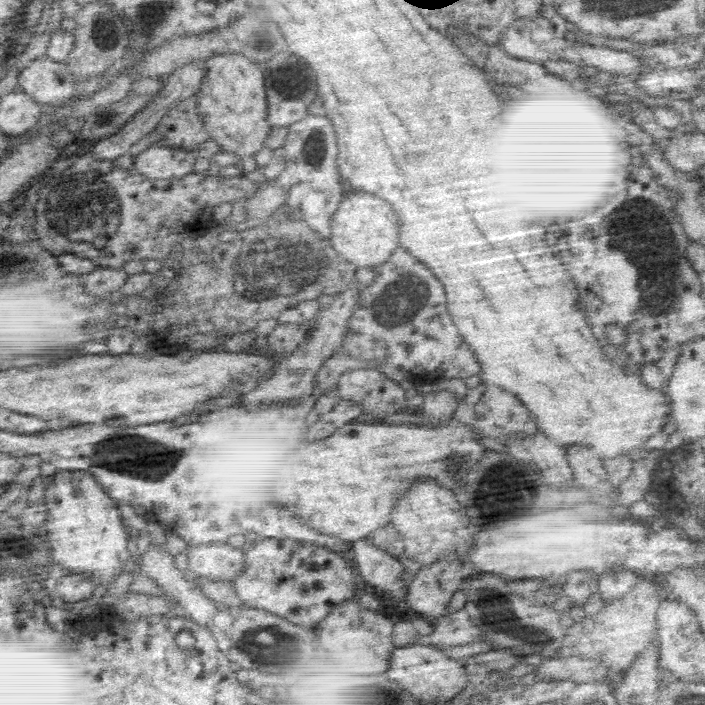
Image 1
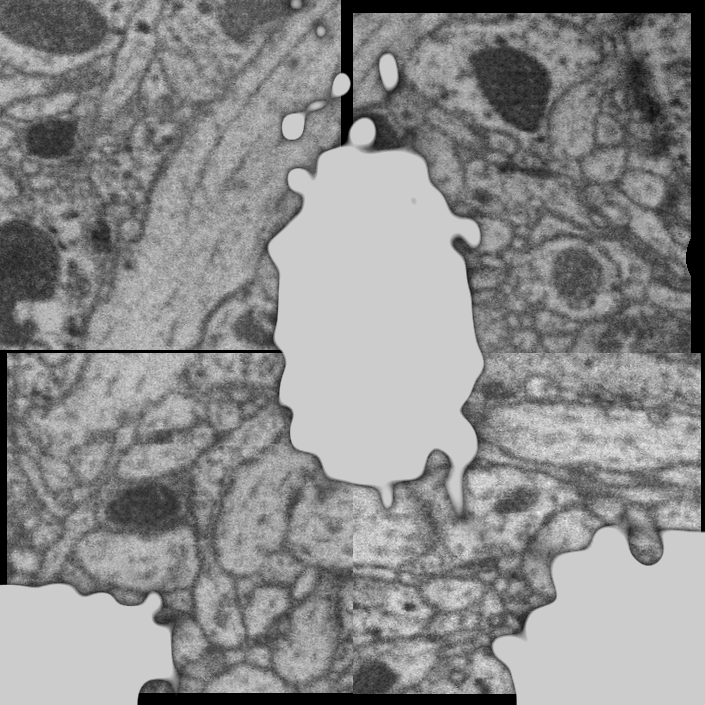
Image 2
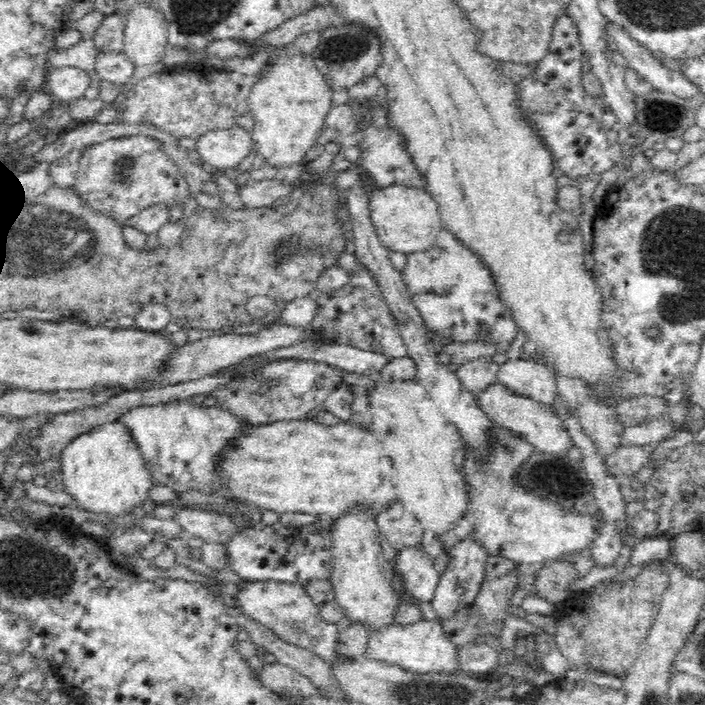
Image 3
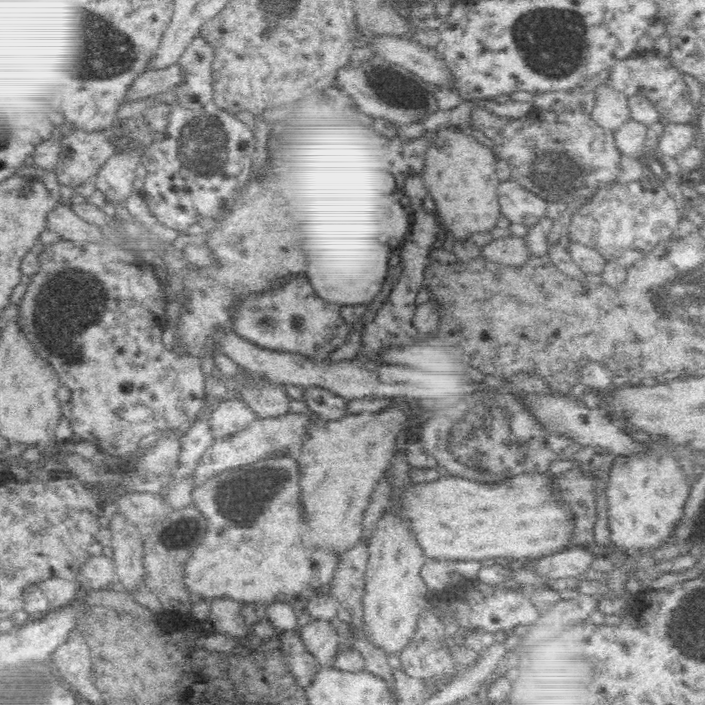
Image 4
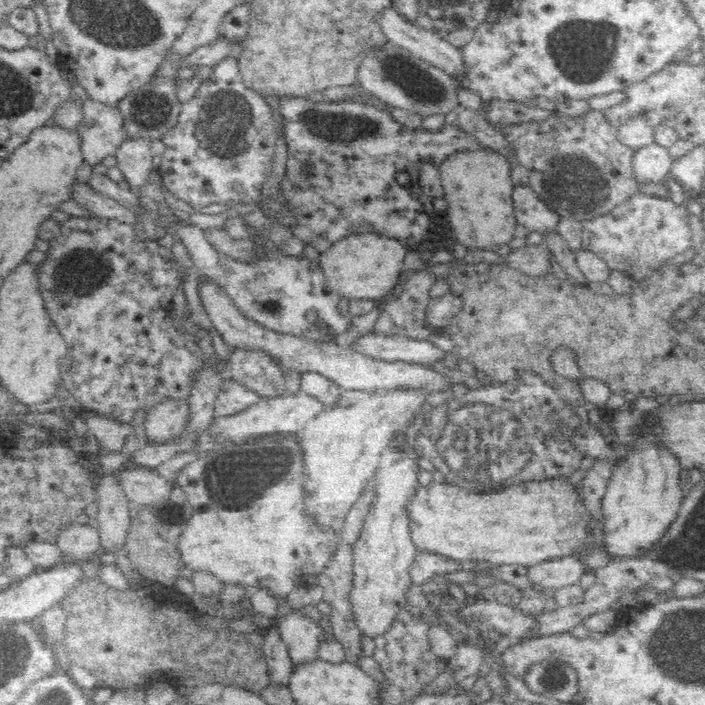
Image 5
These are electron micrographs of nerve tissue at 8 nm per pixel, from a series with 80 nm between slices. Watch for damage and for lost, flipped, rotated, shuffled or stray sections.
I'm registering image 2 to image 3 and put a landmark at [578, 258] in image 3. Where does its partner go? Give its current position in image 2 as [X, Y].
[118, 291]

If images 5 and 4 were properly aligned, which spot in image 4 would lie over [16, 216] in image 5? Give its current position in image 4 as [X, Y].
[2, 253]

